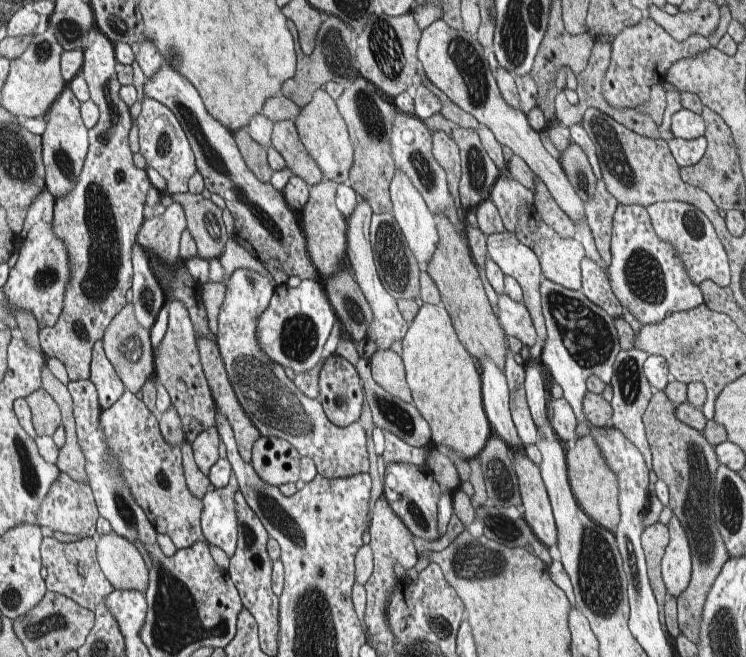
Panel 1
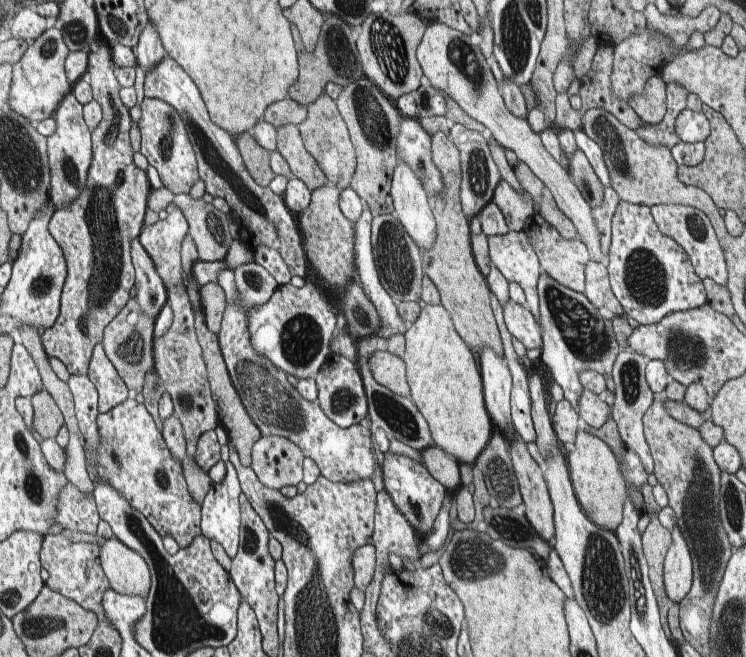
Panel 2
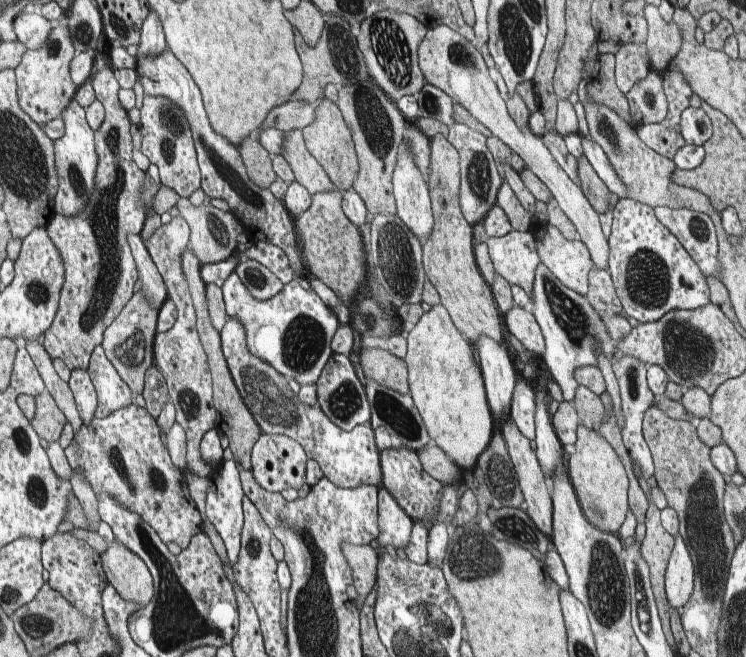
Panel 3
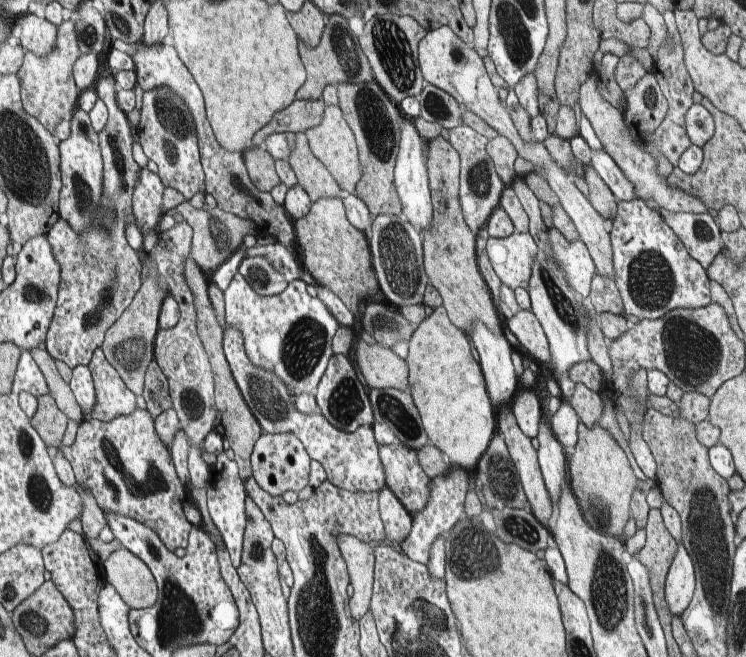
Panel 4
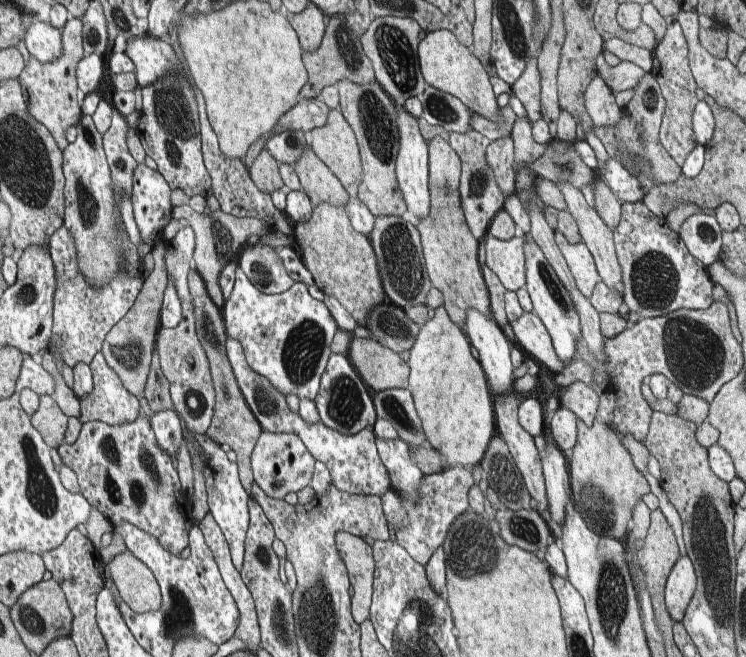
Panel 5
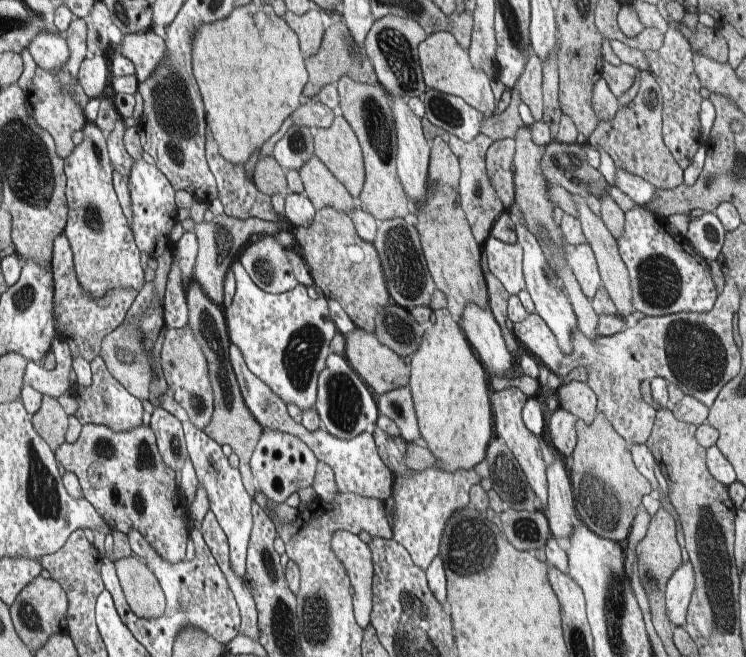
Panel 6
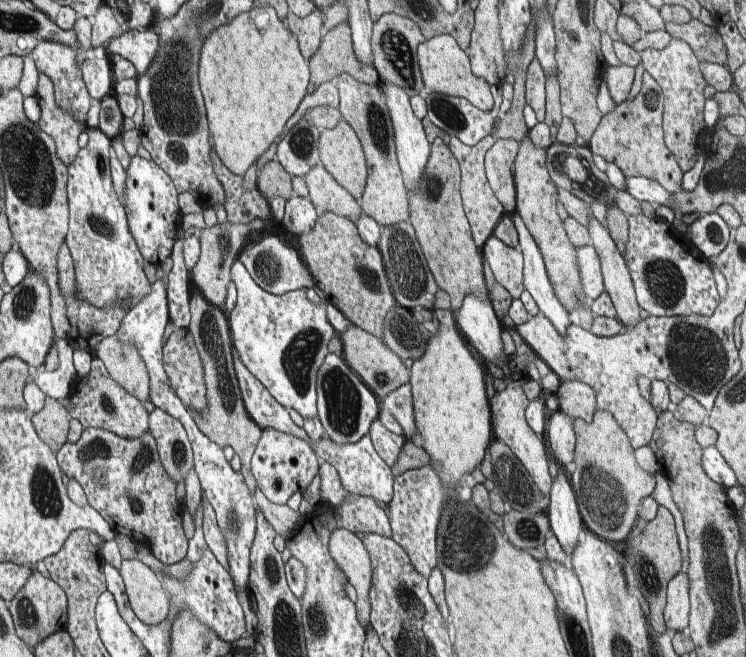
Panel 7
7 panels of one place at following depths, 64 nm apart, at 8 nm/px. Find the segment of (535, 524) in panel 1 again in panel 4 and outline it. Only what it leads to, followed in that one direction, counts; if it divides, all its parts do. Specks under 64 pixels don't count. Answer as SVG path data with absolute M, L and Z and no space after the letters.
M510 404L498 406L498 432L504 437L510 458L512 458L512 462L514 462L514 466L516 466L522 488L524 488L526 498L528 498L528 504L531 506L532 514L534 514L542 526L552 531L554 508L552 502L550 502L549 490L546 490L546 486L544 486L545 480L542 480L542 474L540 474L541 468L538 468L536 450L532 448L530 438L528 438L526 433L522 432L522 429L518 426L517 418L514 416Z

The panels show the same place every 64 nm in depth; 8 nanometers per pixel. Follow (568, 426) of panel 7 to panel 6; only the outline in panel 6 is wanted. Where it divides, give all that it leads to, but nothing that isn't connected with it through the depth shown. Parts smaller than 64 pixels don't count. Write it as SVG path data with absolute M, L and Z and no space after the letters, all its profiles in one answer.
M558 407L548 420L552 448L564 460L573 455L577 444L577 416Z

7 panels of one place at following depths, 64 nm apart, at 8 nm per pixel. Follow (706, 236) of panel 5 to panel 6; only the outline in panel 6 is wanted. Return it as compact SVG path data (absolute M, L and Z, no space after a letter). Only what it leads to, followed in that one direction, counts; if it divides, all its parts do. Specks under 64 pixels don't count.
M708 212L689 220L685 236L694 252L698 252L698 256L714 262L725 246L727 234L720 218L715 213Z

